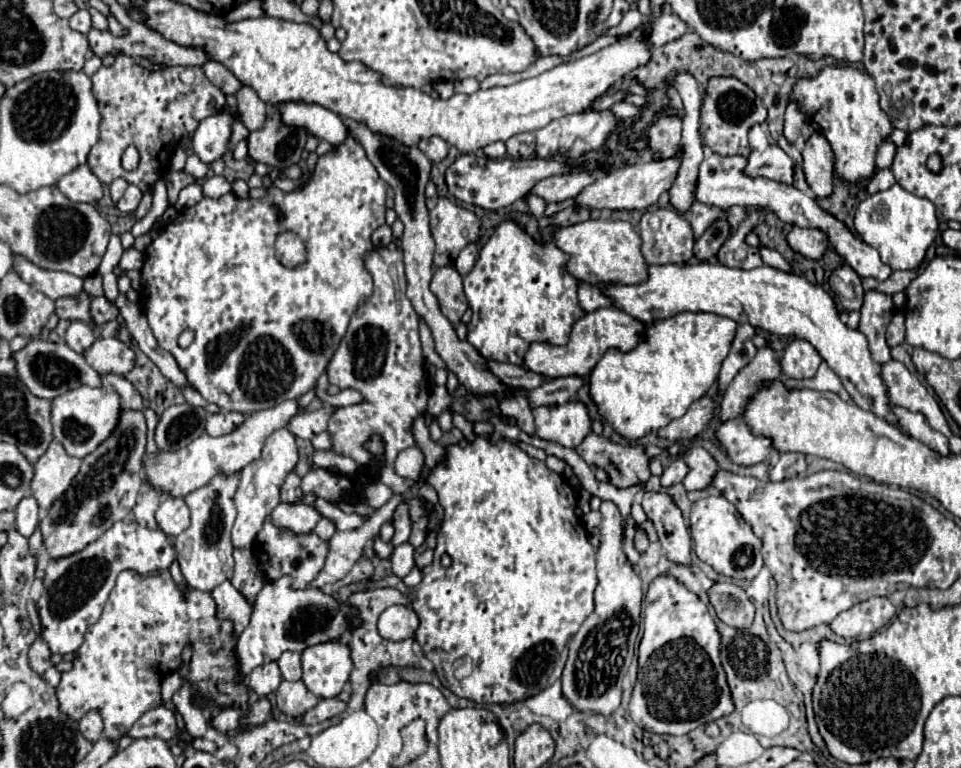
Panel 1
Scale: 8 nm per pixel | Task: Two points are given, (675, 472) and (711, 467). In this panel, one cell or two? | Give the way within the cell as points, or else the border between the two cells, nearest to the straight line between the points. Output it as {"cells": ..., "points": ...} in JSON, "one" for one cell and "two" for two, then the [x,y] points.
{"cells":"two","points":[[680,456],[690,466],[690,472],[687,474],[687,476],[685,476],[685,479],[682,481],[682,483]]}

